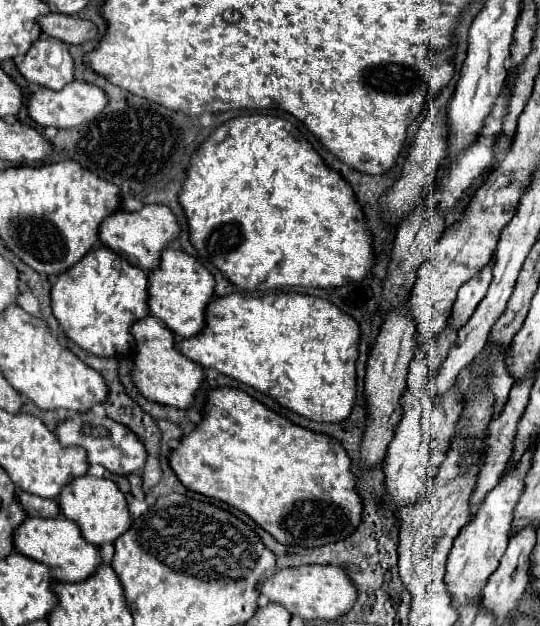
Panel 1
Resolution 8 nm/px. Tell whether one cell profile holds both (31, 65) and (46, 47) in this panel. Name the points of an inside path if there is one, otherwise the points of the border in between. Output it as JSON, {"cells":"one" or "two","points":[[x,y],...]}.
{"cells":"one","points":[[36,64]]}

